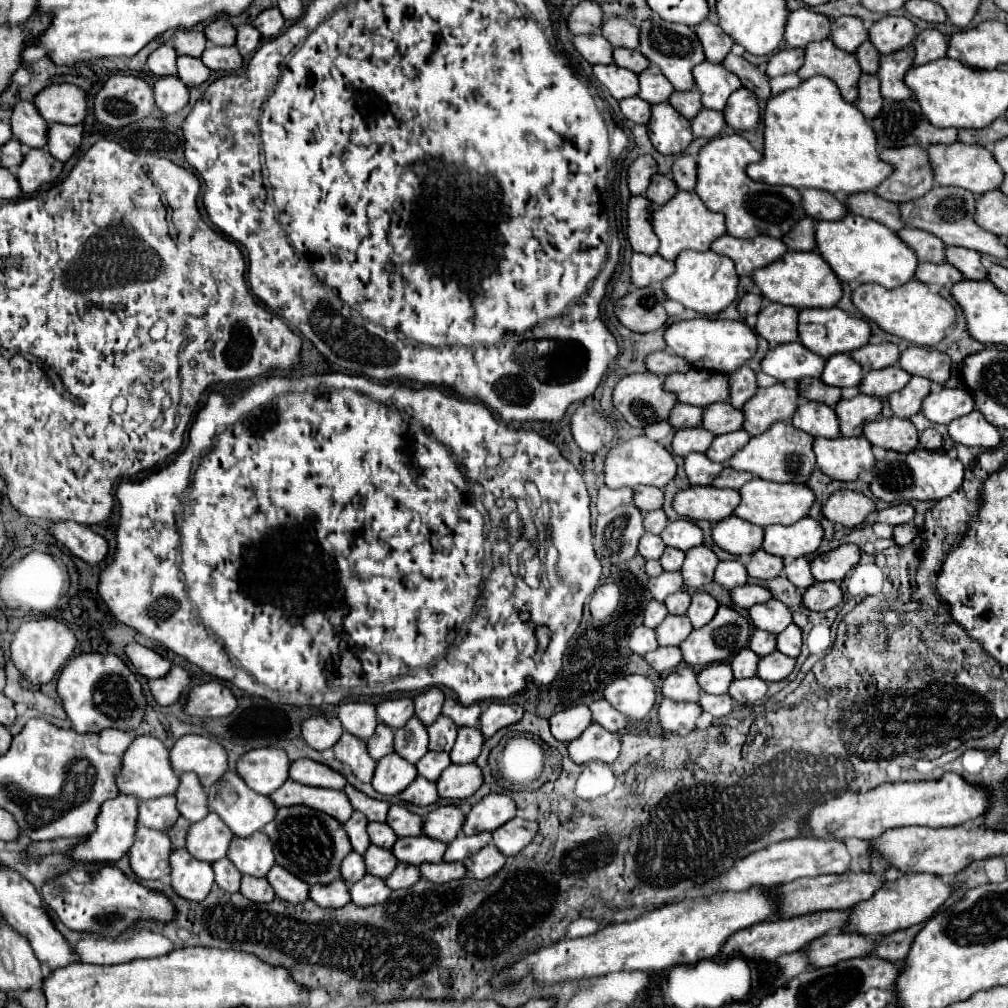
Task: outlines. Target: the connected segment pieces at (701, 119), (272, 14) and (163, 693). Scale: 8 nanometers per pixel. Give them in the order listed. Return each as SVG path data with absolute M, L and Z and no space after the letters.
M701 110L693 120L693 134L695 138L715 138L725 128L723 112L717 110Z
M275 6L275 8L263 10L263 12L253 20L253 26L259 28L259 32L261 32L263 38L273 38L273 36L277 36L277 34L283 30L285 20L283 20L283 14L279 12L279 8Z
M173 666L163 678L149 680L151 694L161 706L175 704L189 684L191 684L191 674L179 666Z

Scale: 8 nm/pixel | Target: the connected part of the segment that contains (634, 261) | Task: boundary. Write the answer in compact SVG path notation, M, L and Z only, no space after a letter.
M633 254L631 258L631 282L635 286L649 286L653 282L663 282L675 272L675 262L665 260L659 254Z

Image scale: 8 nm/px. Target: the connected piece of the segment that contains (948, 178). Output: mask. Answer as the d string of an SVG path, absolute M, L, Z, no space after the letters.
M959 140L953 144L935 144L929 146L929 160L935 170L937 184L941 186L959 186L975 194L985 194L989 190L997 190L1003 182L1001 166L995 162L995 156L981 144L965 144Z

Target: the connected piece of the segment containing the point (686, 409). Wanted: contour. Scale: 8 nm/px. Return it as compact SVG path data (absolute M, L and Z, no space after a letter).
M679 402L679 404L675 406L675 410L671 412L669 422L671 422L675 428L701 426L701 422L703 422L703 408L701 408L701 406L691 406L691 404Z

